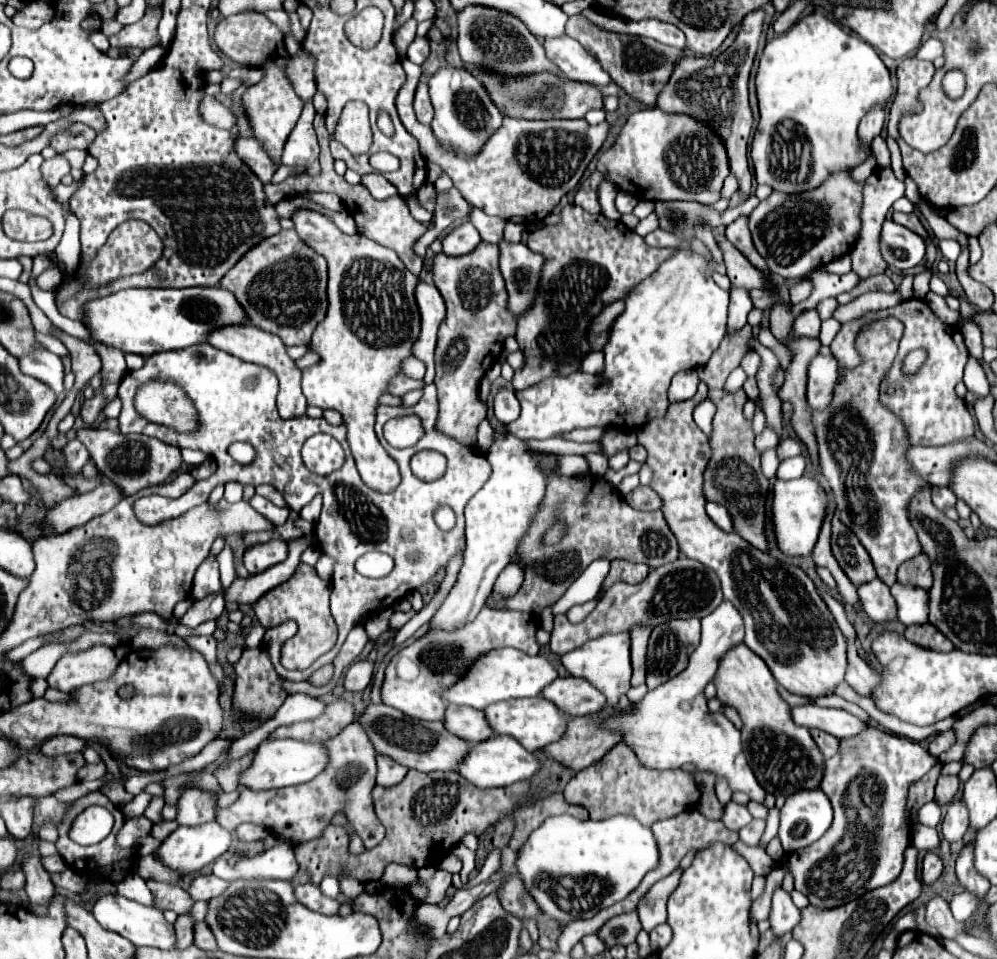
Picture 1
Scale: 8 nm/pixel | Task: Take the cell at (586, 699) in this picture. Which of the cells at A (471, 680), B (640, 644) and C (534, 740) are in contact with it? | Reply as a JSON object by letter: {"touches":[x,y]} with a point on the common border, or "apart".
{"A":{"touches":[548,684]},"B":"apart","C":{"touches":[555,705]}}

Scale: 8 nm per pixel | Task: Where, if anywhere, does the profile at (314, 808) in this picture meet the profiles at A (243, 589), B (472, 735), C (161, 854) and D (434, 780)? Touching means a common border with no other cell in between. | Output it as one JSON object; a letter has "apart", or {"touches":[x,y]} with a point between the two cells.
{"A":"apart","B":"apart","C":{"touches":[223,827]},"D":{"touches":[378,819]}}

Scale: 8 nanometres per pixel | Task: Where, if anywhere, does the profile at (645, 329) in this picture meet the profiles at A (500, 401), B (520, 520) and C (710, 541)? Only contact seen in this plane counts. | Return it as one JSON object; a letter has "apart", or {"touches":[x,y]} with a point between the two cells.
{"A":{"touches":[520,408]},"B":{"touches":[517,436]},"C":{"touches":[662,416]}}

